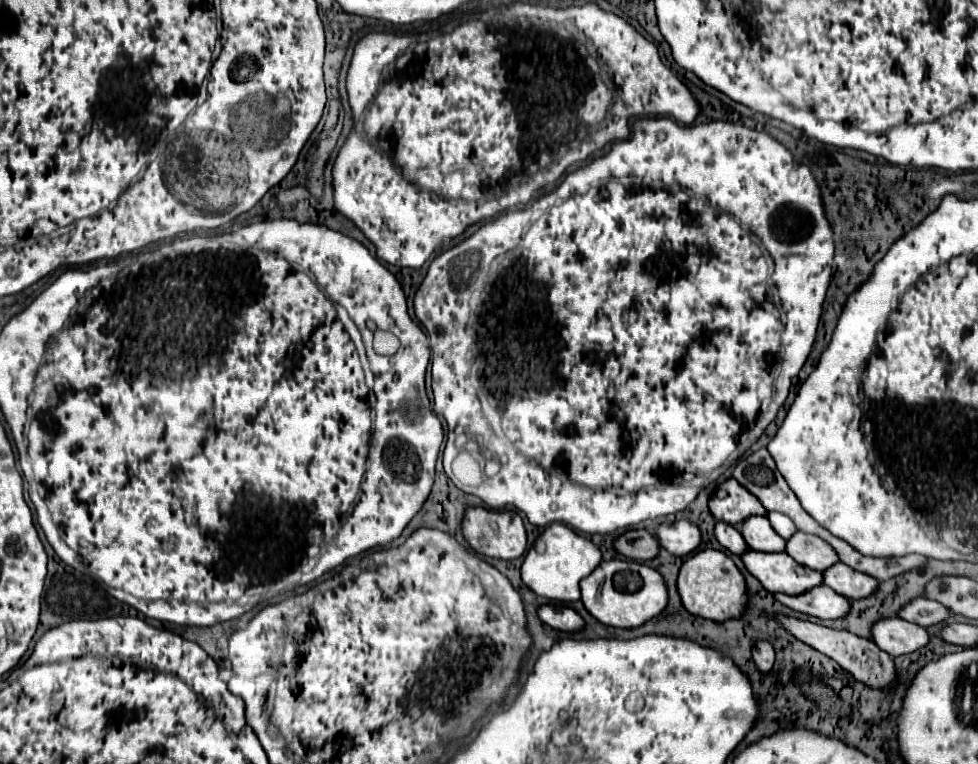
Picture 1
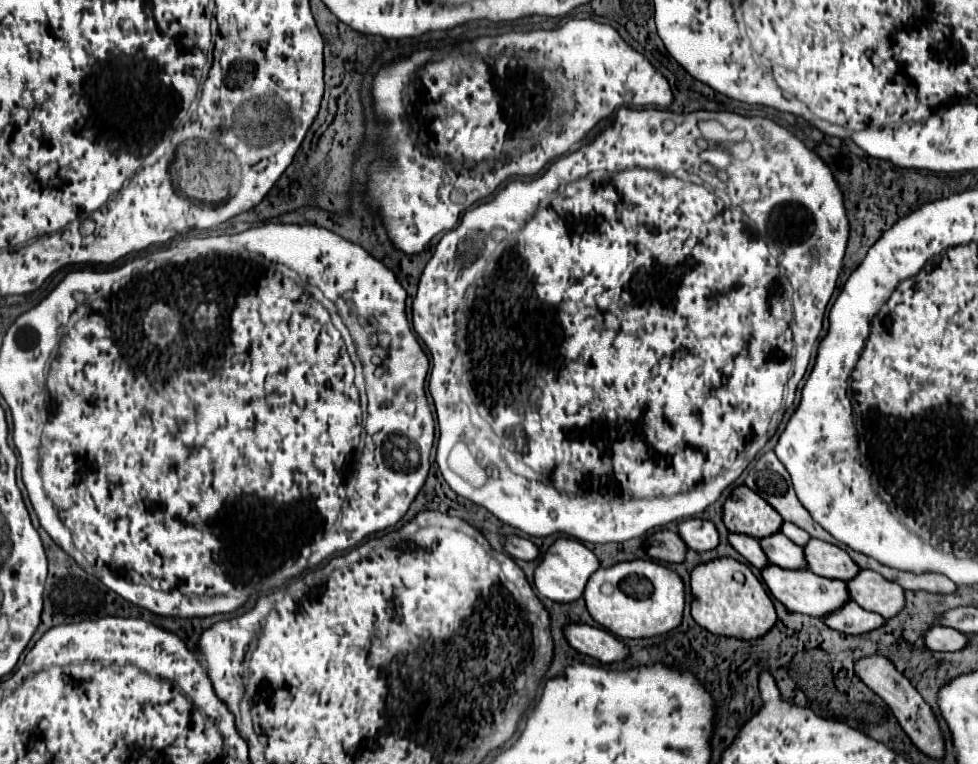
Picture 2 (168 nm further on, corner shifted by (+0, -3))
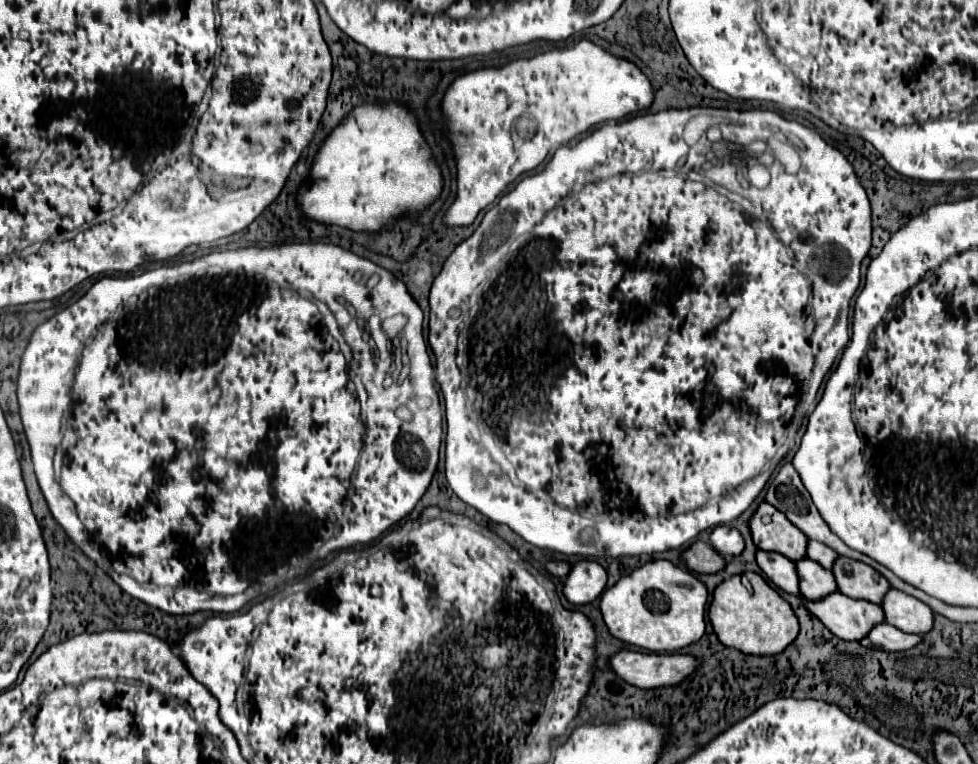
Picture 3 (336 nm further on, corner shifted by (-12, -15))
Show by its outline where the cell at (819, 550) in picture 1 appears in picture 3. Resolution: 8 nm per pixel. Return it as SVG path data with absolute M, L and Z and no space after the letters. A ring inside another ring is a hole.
M842 558L834 564L834 576L838 590L846 594L848 598L856 600L868 600L874 604L882 604L884 596L892 588L890 582L872 566L866 566L864 562Z

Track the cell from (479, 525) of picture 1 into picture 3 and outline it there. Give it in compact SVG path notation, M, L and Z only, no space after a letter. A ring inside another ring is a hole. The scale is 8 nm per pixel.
M548 562L546 564L546 570L552 574L552 576L558 576L558 578L566 578L568 576L568 572L570 572L570 564L568 562Z

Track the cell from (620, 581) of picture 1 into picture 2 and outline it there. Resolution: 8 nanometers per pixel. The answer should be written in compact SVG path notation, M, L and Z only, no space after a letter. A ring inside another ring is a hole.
M632 560L632 562L618 562L610 568L598 568L586 584L584 600L590 616L608 632L618 638L648 638L656 634L664 634L676 628L682 622L684 612L684 584L680 576L652 560Z

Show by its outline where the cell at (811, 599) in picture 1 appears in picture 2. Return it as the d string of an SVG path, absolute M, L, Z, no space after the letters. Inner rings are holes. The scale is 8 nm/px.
M848 600L842 604L842 608L836 608L824 616L824 624L844 634L864 634L884 626L884 618L874 612L866 612L854 600Z

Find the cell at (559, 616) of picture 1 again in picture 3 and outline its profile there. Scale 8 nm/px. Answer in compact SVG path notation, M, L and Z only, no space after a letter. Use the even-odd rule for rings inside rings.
M622 650L610 658L614 672L638 688L676 686L698 670L700 660L690 654L652 654Z

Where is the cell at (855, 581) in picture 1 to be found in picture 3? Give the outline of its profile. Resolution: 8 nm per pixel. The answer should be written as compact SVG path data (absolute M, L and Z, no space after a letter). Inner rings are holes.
M890 590L882 604L886 622L910 634L926 634L934 626L934 612L924 602L900 590Z

